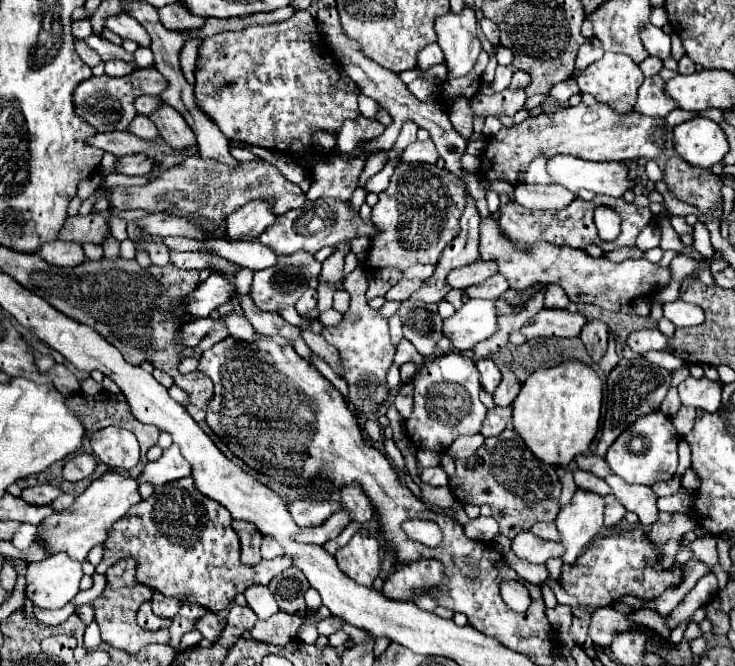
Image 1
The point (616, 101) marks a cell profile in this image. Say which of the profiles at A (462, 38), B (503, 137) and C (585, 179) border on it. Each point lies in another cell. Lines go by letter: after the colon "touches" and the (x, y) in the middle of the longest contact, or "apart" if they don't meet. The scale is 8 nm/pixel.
A: apart
B: touches (615, 109)
C: apart

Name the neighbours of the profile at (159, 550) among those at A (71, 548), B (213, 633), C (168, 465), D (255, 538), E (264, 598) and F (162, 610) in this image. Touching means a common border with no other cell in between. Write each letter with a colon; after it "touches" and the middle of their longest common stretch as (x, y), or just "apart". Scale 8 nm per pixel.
A: touches (119, 520)
B: touches (214, 612)
C: touches (173, 480)
D: touches (240, 546)
E: touches (254, 584)
F: touches (166, 595)

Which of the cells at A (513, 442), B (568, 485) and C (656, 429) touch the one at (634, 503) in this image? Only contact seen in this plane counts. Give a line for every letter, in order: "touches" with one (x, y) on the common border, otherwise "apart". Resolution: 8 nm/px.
A: apart
B: apart
C: touches (629, 482)

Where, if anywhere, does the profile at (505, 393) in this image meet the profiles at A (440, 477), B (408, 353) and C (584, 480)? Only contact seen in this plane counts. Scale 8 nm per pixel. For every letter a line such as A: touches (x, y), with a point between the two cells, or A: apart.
A: apart
B: apart
C: apart

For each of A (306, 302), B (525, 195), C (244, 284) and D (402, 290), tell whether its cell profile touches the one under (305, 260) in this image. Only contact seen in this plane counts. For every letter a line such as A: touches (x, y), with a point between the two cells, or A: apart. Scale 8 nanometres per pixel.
A: touches (300, 296)
B: apart
C: touches (251, 283)
D: apart

